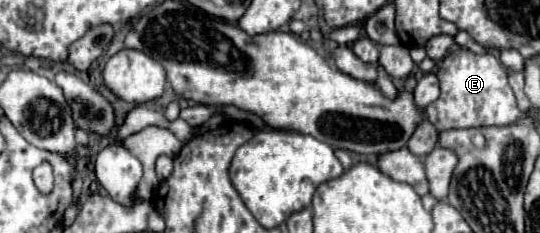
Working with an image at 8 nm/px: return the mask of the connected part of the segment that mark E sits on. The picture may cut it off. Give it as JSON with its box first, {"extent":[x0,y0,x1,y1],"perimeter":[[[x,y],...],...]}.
{"extent":[425,48,521,130],"perimeter":[[[455,48],[439,62],[437,78],[441,84],[441,96],[425,108],[427,120],[437,130],[507,126],[521,116],[513,90],[507,82],[507,70],[493,52],[475,54],[467,48]]]}

